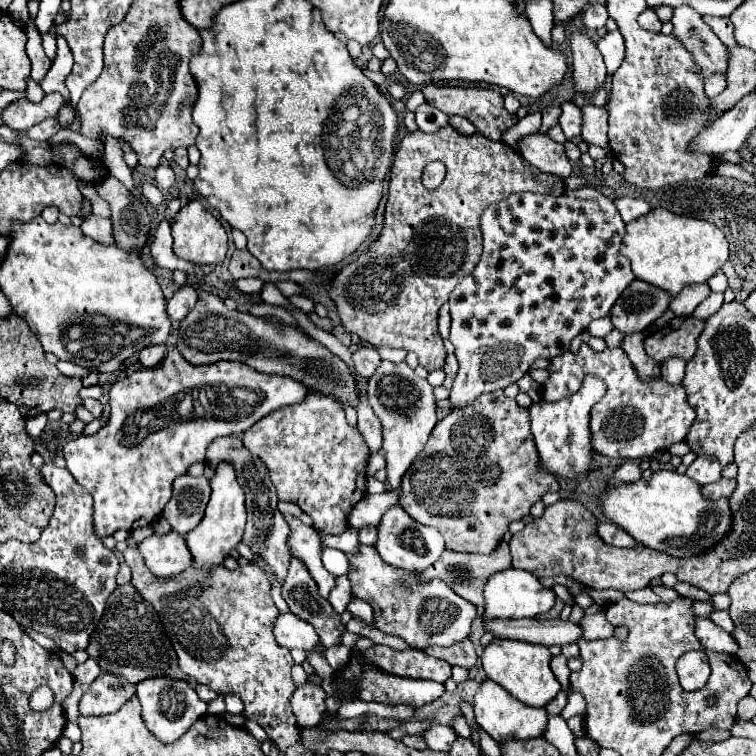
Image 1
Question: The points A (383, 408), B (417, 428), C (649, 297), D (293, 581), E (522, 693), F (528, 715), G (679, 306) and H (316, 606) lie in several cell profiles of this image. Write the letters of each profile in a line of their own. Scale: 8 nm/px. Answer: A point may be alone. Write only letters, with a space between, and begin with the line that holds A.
A B
C
D H
E
F
G

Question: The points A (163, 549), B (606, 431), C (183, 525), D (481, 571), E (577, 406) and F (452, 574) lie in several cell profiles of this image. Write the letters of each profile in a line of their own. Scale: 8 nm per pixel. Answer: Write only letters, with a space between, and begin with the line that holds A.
A
B
C
D F
E

